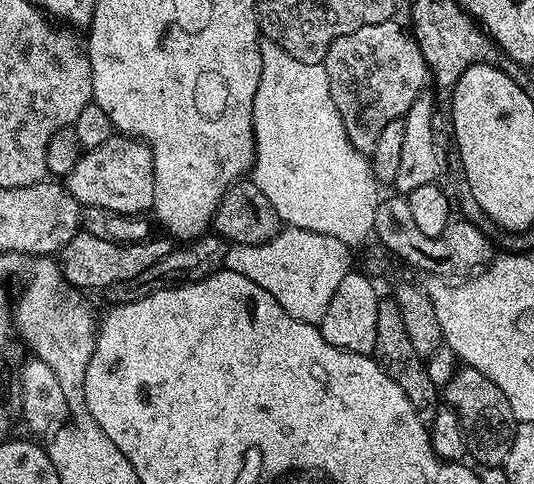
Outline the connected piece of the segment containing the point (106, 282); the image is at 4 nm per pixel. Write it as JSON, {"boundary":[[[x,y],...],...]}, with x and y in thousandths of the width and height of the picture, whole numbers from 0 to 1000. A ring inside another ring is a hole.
{"boundary":[[[148,475],[142,488],[120,508],[118,519],[109,527],[109,558],[120,570],[120,583],[129,595],[135,593],[189,593],[200,597],[215,585],[243,581],[258,572],[258,564],[281,556],[294,539],[303,539],[311,523],[326,517],[326,502],[320,492],[292,494],[279,490],[268,502],[243,502],[227,506],[206,498],[189,498],[157,475]]]}

